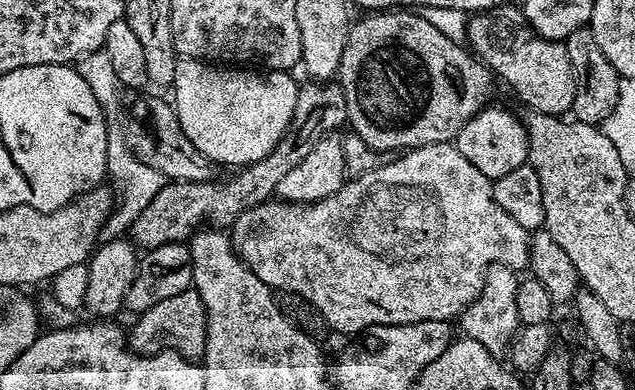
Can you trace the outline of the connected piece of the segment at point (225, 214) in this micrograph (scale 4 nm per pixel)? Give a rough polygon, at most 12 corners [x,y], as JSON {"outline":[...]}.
{"outline":[[303,82],[268,157],[226,183],[167,182],[128,232],[139,248],[229,228],[346,122],[337,82]]}

